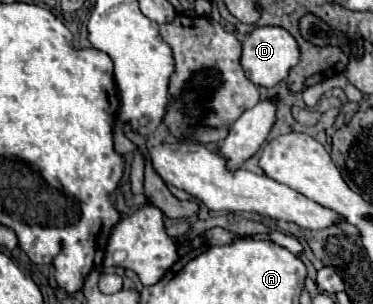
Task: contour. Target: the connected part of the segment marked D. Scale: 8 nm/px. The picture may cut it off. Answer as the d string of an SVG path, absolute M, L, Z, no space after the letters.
M280 26L256 28L248 34L248 38L242 44L242 68L246 78L256 86L264 86L264 88L276 86L280 80L288 76L288 70L298 64L298 58L300 58L300 50L296 40L288 30Z

